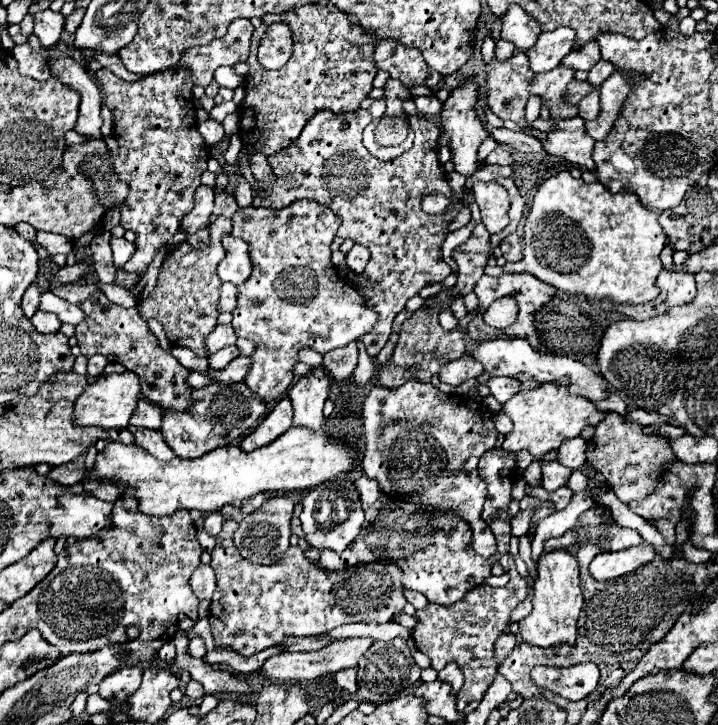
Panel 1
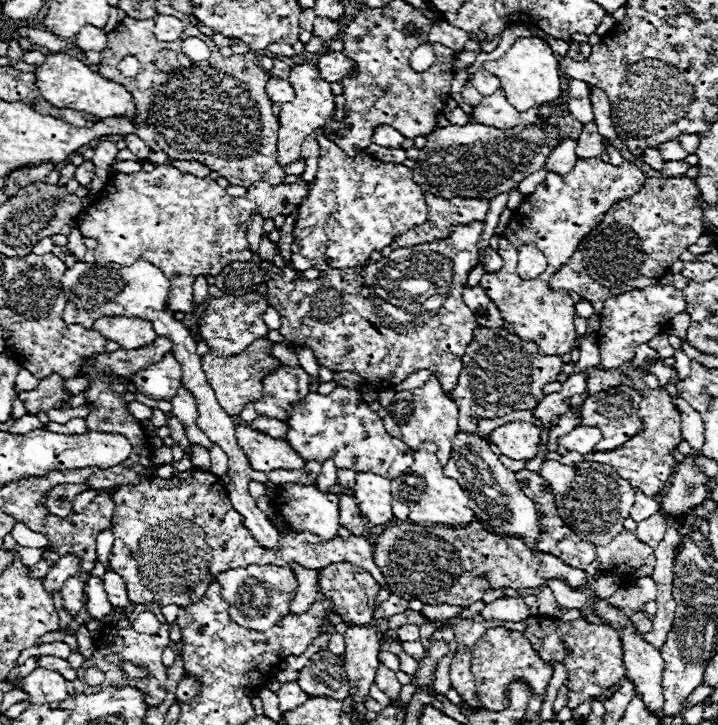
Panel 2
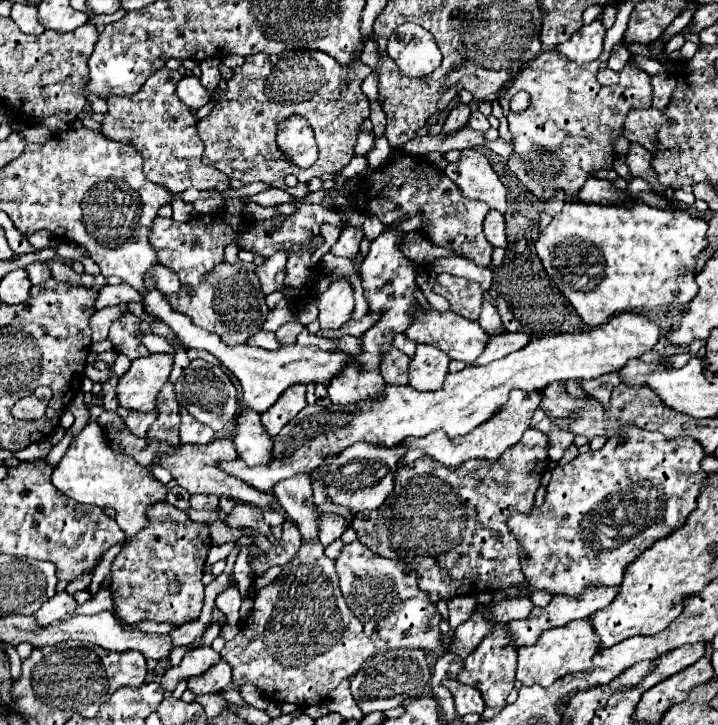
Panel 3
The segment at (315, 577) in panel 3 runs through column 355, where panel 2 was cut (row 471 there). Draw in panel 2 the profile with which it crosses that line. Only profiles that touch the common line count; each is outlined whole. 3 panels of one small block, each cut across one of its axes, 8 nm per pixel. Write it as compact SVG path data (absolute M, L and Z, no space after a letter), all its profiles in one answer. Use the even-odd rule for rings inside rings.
M656 388L656 390L646 390L642 394L638 416L642 418L642 430L634 438L630 438L624 446L620 446L616 450L590 452L588 456L584 456L584 460L594 460L594 462L612 466L634 488L642 490L646 496L656 498L670 486L670 480L672 480L672 474L676 468L676 458L670 452L676 450L682 440L678 408L672 404L672 398L666 392L666 388Z

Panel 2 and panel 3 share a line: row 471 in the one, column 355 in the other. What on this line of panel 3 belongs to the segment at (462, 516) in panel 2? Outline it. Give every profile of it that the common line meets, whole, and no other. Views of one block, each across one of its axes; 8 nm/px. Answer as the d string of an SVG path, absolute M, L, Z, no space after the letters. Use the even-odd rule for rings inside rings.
M626 312L626 314L614 316L612 320L608 320L608 324L602 324L602 328L594 328L592 332L538 336L538 338L532 338L526 348L516 350L488 366L466 366L464 370L460 370L456 374L448 374L446 384L438 392L418 392L412 386L388 386L386 394L380 400L376 400L376 404L360 404L360 406L348 408L348 410L318 408L318 406L308 404L296 418L292 418L286 424L286 428L282 428L282 432L278 436L274 436L274 456L282 458L282 462L274 460L272 464L248 468L240 458L236 458L236 460L224 462L220 466L224 466L224 472L244 480L246 484L250 484L262 492L270 492L272 484L276 484L278 480L290 478L298 472L308 474L314 468L318 468L326 456L340 454L344 448L348 448L356 442L372 442L376 446L394 446L394 444L400 444L408 436L428 436L434 430L444 430L452 438L460 436L460 434L468 434L472 428L476 428L478 424L482 424L484 420L494 416L494 412L498 412L506 404L510 390L520 388L520 390L532 392L532 390L542 390L548 384L558 382L558 380L590 380L590 378L598 378L606 372L620 370L620 368L624 368L624 364L630 358L638 358L644 352L650 352L652 346L658 342L658 334L660 332L654 322L646 320L640 314Z

